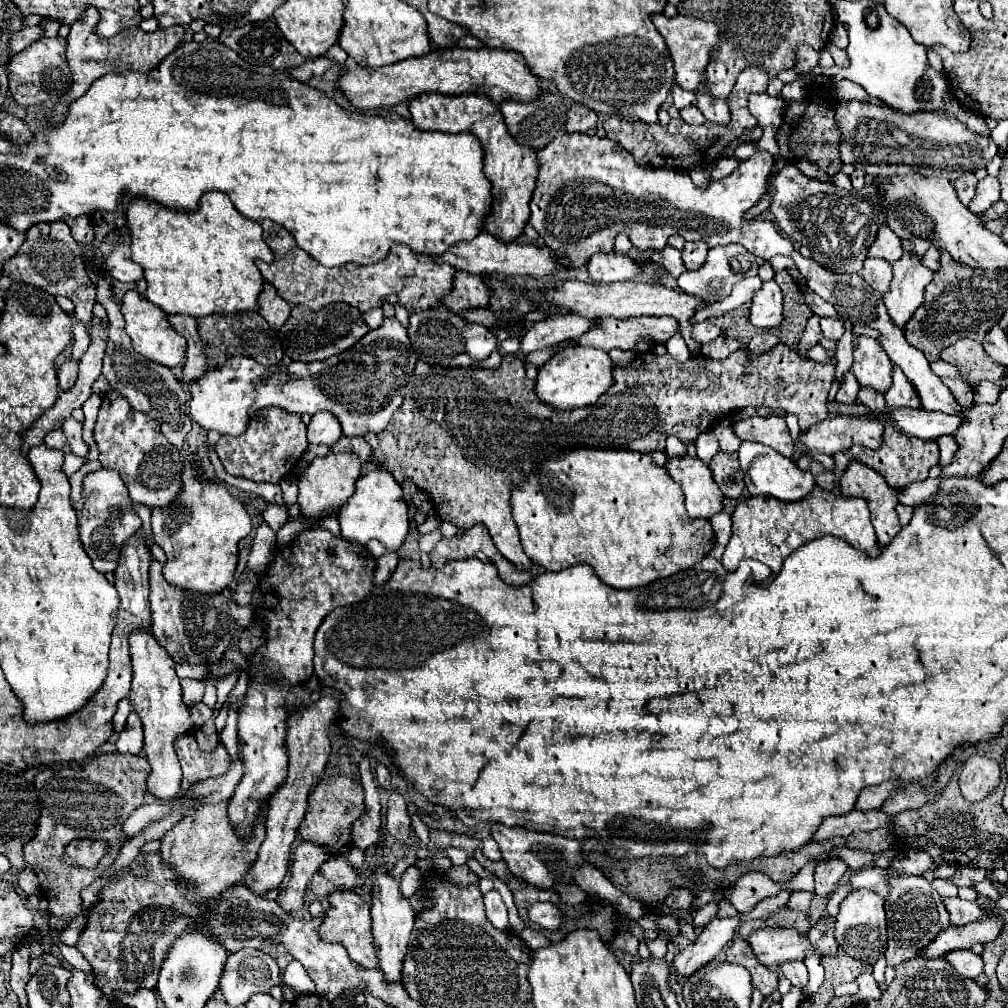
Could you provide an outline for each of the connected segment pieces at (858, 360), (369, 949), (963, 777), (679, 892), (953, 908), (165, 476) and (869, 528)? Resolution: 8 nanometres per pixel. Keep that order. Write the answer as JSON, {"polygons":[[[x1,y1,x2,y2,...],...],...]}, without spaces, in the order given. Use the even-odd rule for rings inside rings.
{"polygons":[[[859,335,855,345,855,361,853,361,853,375,857,377,859,385,873,387,885,393,891,387,891,363,885,351,881,351,881,343,877,339]],[[335,891,333,895,329,895,329,903,331,903,331,907,325,913,325,921,319,927,319,937,329,943,341,943,347,949,349,957,355,963,363,965,365,969,377,967,377,953,373,947,371,915,369,915,371,905,365,903,355,891]],[[981,755,969,757,959,773,961,795,971,803,982,800,998,784,999,765,989,757,981,757]],[[675,887,667,897,665,897,665,905,673,907,673,909,687,909,693,903,695,895,691,891,685,891,685,887]],[[955,897,955,899,945,899,943,903,951,915,951,925,967,925,973,923,975,919,983,919,983,911,975,901,963,901]],[[109,389,109,393,103,395,103,405,99,409,93,437,99,447,99,461,105,469,115,469,121,475,123,483,129,489,129,497,135,503,149,509,161,509,177,499,177,493,181,493,183,487,183,463,179,449,161,435,155,419,149,419,149,415,135,411,119,391]],[[815,487,807,499,795,503,785,503,773,497,749,497,739,501,733,513,733,535,725,547,721,563,727,571,735,571,741,559,757,559,765,563,775,577,781,571,783,561,795,549,825,535,841,537,869,557,877,557,881,553,865,499,843,497]]]}

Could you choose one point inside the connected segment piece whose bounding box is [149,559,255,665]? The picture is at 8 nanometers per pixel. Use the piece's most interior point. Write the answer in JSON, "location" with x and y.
{"location":[192,628]}

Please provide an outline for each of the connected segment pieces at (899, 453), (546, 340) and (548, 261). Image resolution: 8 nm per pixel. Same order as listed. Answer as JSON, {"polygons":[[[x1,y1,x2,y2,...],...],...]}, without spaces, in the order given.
{"polygons":[[[887,427,885,435,883,435,883,443,877,450,872,450,863,446,853,445,848,450,853,459,873,467,875,471,879,471,881,475,885,475,885,481,893,487,893,489,903,489,913,481,923,481,927,479,927,473,933,465,937,465,939,461,939,447,935,441,925,441,925,439,915,439,915,437,907,437,897,433,895,429]],[[569,313,537,321,527,331,527,335,523,335,521,353,531,353,537,349,559,345,561,341,567,341,567,339,575,339,583,335,595,321,597,319,585,319,579,315,569,315]],[[485,229,479,231,479,235,469,241,469,243,457,243,453,245,449,251,445,251,443,255,433,257,435,261,441,263,449,263,461,271,467,273,477,273,477,275,503,275,503,277,511,277,511,275,533,275,533,277,545,277,551,275,553,271,557,271,559,267,553,263,553,251,551,249,539,249,535,245,519,245,519,243,503,243,497,237,493,237,491,233,487,233]]]}

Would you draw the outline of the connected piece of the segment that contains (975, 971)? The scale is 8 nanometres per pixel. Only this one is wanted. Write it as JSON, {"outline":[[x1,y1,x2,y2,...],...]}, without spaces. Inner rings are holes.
{"outline":[[959,949,959,951,951,951,945,955,945,959,957,969,957,973,961,973,963,977,975,979,983,973,983,959,981,955,969,951,969,949]]}

